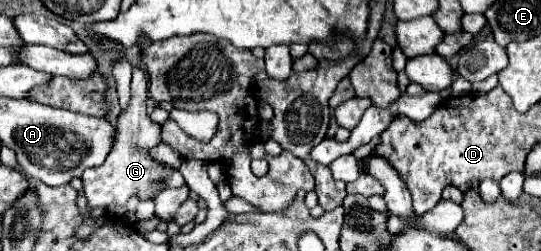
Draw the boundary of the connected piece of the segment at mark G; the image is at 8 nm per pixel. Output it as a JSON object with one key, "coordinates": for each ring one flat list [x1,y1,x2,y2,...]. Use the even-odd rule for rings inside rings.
{"coordinates":[[134,68,132,72,132,98,128,102,128,108,120,112,116,126,114,126,114,148,110,150,108,158,98,168,88,168,82,174,84,184,84,196,88,200,86,214,90,214,96,208,110,208,110,206,124,206,134,194,140,200,154,200,158,192,166,188,178,188,184,184,182,174,178,174,174,168,154,160,150,156,150,148,158,146,162,142,162,126,154,120,150,120,150,114,146,110,148,100,148,76,144,68]]}

